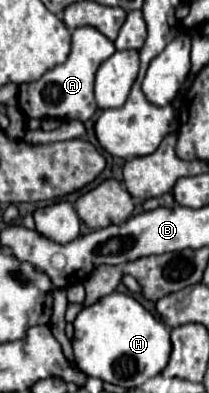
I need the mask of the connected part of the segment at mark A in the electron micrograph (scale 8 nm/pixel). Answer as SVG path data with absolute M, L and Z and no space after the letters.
M79 27L73 31L71 41L71 53L65 63L49 69L41 79L35 83L23 83L19 85L19 107L27 117L43 119L43 117L55 117L55 119L79 119L87 121L97 111L97 103L93 97L93 77L97 67L109 59L115 53L115 45L97 29L93 27Z

